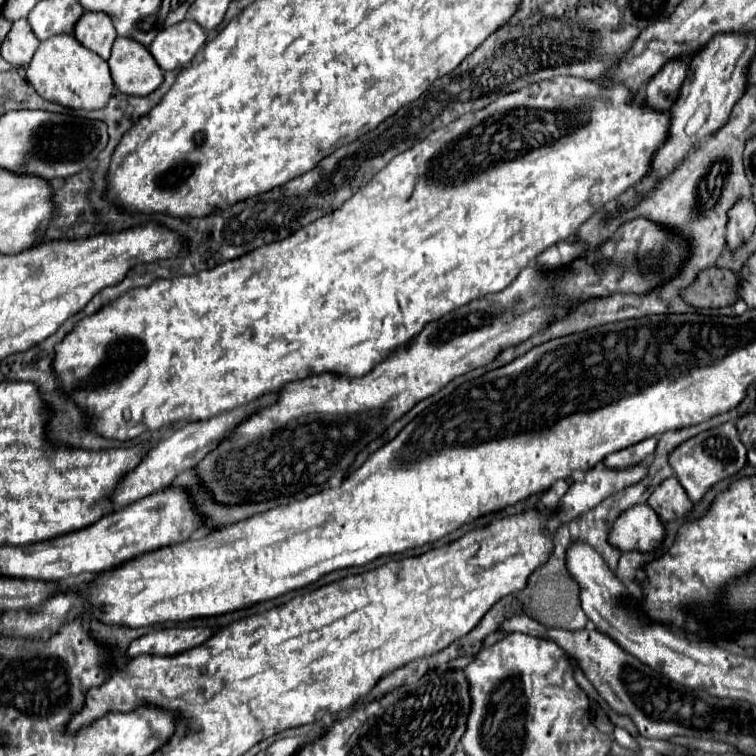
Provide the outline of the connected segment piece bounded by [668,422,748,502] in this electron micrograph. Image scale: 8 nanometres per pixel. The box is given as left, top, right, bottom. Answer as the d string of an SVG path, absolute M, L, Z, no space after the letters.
M724 422L716 428L710 428L710 430L696 434L694 438L676 446L668 456L668 464L674 468L678 482L682 484L682 488L686 490L686 494L692 502L698 502L704 496L704 492L710 486L714 486L716 482L736 474L746 462L748 462L746 460L746 446L740 442L740 436L738 436L734 422Z

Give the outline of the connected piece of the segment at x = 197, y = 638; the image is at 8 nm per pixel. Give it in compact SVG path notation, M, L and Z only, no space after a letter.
M164 628L154 630L142 638L136 638L128 650L126 656L138 656L138 654L156 654L156 656L174 656L180 652L186 652L202 642L206 642L214 634L212 628Z

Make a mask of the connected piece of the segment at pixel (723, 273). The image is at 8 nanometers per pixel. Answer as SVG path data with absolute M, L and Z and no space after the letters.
M704 268L688 288L680 290L680 296L694 308L722 308L738 300L736 286L738 276L732 270Z

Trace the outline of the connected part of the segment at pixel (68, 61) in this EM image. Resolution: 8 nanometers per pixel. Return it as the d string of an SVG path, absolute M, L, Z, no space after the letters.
M52 36L42 42L26 68L26 80L34 86L34 90L48 102L66 106L66 108L82 108L82 110L98 110L112 96L112 76L108 70L108 62L102 60L96 52L82 48L74 36Z

